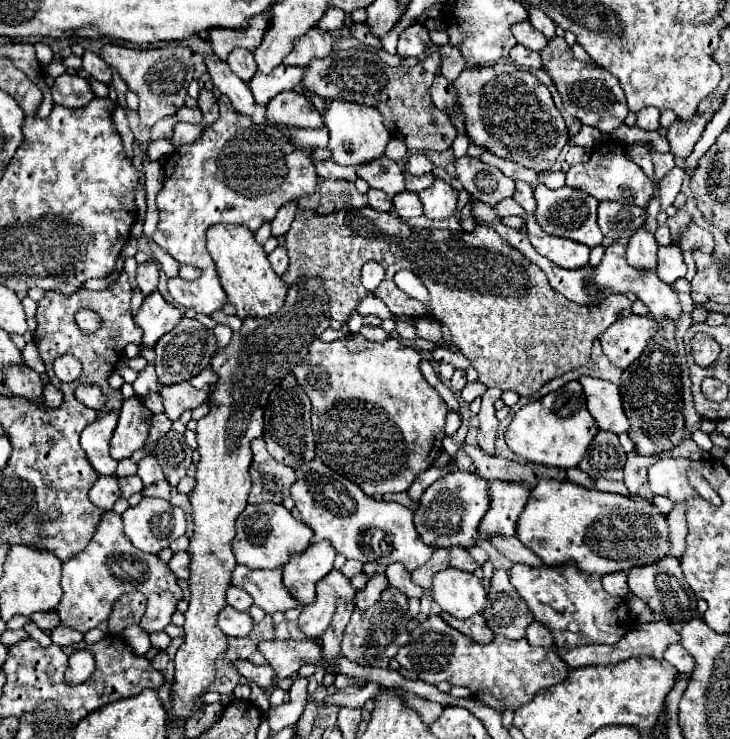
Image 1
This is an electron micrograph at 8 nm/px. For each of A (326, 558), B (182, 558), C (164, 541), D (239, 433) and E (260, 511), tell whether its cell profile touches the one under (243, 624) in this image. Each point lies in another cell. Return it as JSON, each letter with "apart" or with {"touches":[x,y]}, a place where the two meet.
{"A":"apart","B":"apart","C":"apart","D":{"touches":[218,625]},"E":"apart"}

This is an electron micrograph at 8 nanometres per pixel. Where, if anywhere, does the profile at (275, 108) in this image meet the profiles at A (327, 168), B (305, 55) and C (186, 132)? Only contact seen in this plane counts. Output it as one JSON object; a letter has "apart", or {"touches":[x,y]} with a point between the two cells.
{"A":"apart","B":"apart","C":"apart"}

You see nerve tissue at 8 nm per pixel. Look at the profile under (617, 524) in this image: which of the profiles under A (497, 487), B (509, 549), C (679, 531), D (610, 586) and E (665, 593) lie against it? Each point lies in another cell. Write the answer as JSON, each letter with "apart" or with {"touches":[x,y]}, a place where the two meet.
{"A":{"touches":[521,511]},"B":{"touches":[529,549]},"C":{"touches":[667,535]},"D":{"touches":[614,571]},"E":{"touches":[648,563]}}

